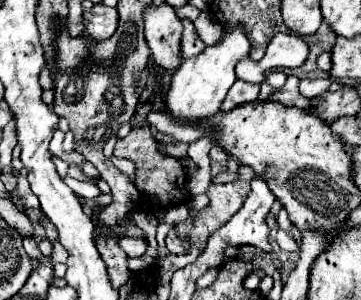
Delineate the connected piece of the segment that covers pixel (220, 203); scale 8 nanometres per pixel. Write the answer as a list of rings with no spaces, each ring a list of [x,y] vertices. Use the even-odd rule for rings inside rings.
[[[244,168],[244,176],[240,174],[240,178],[236,182],[232,182],[232,184],[212,182],[208,186],[206,194],[210,198],[210,204],[198,214],[198,218],[194,220],[194,228],[188,234],[192,246],[204,248],[206,240],[212,236],[212,232],[216,232],[220,226],[224,226],[242,208],[244,200],[250,194],[252,178],[254,178],[252,170]]]

